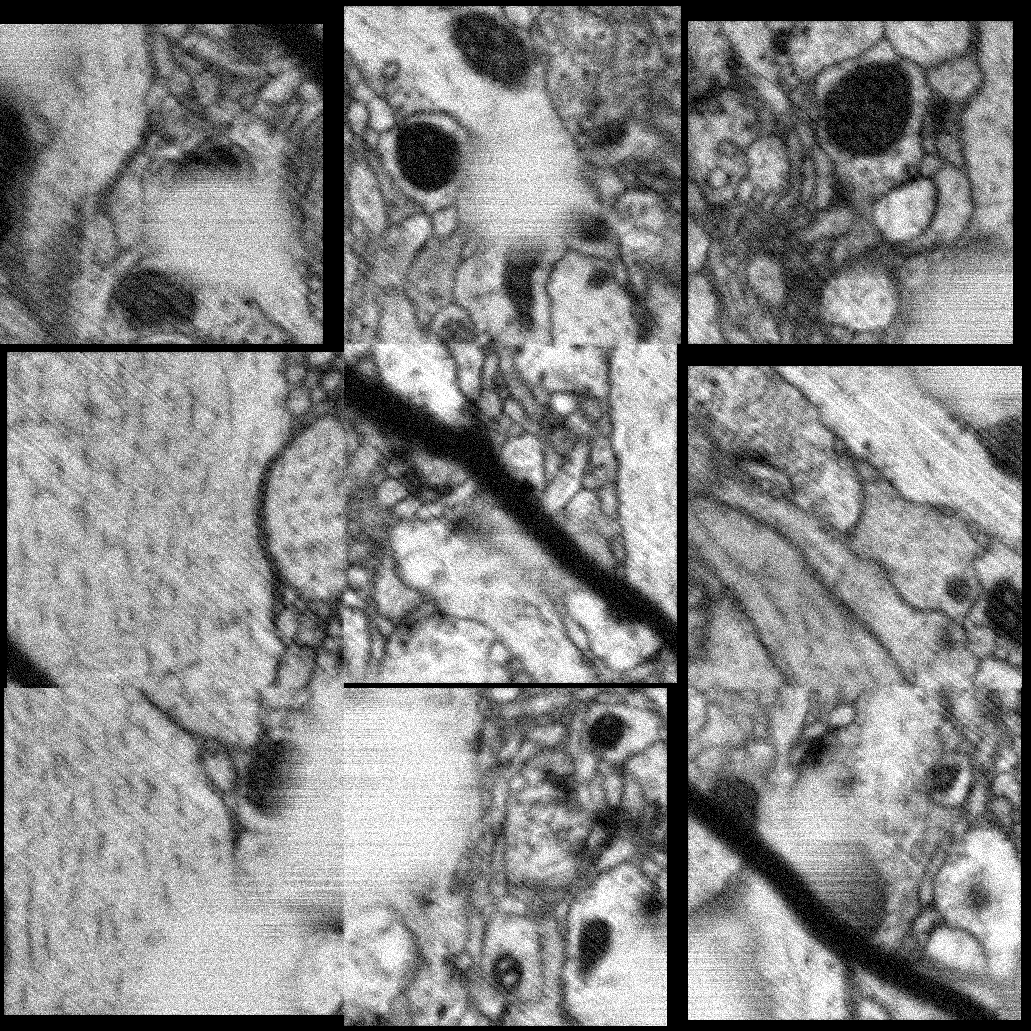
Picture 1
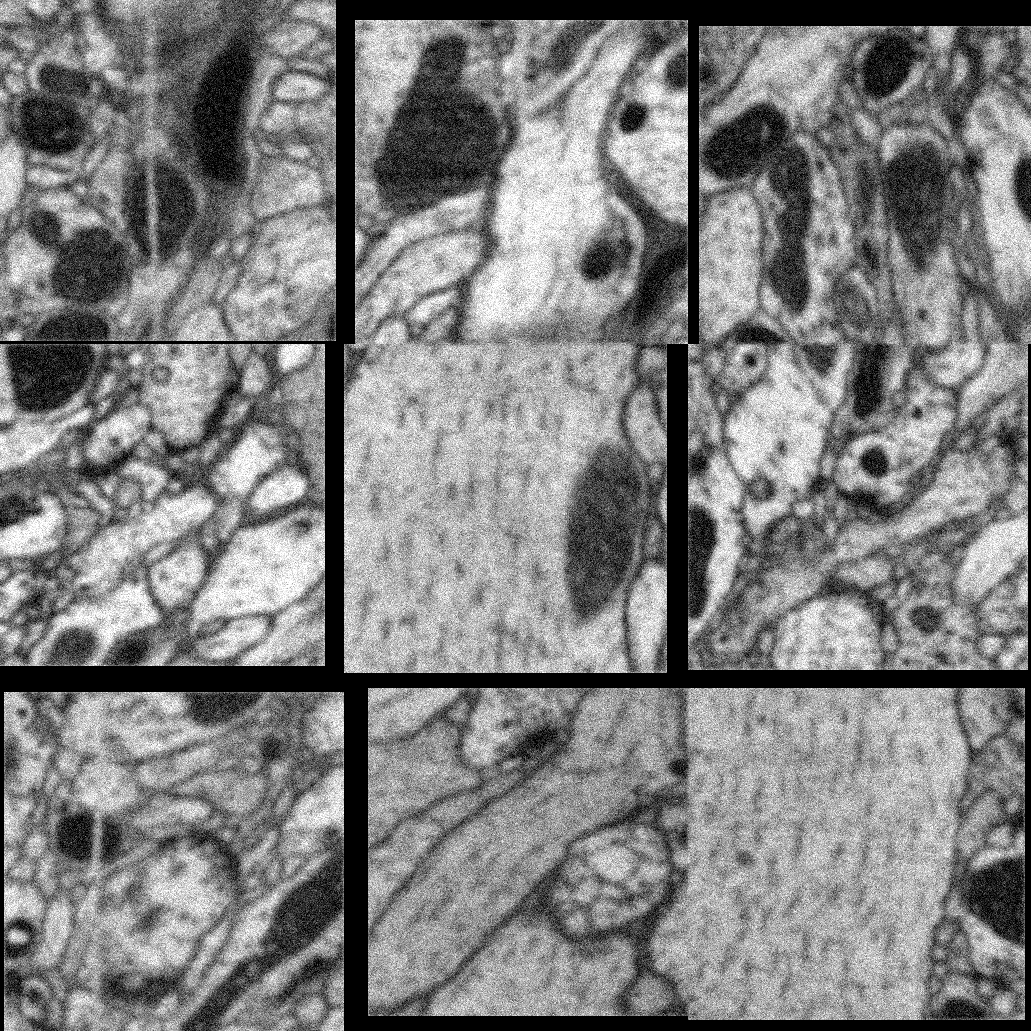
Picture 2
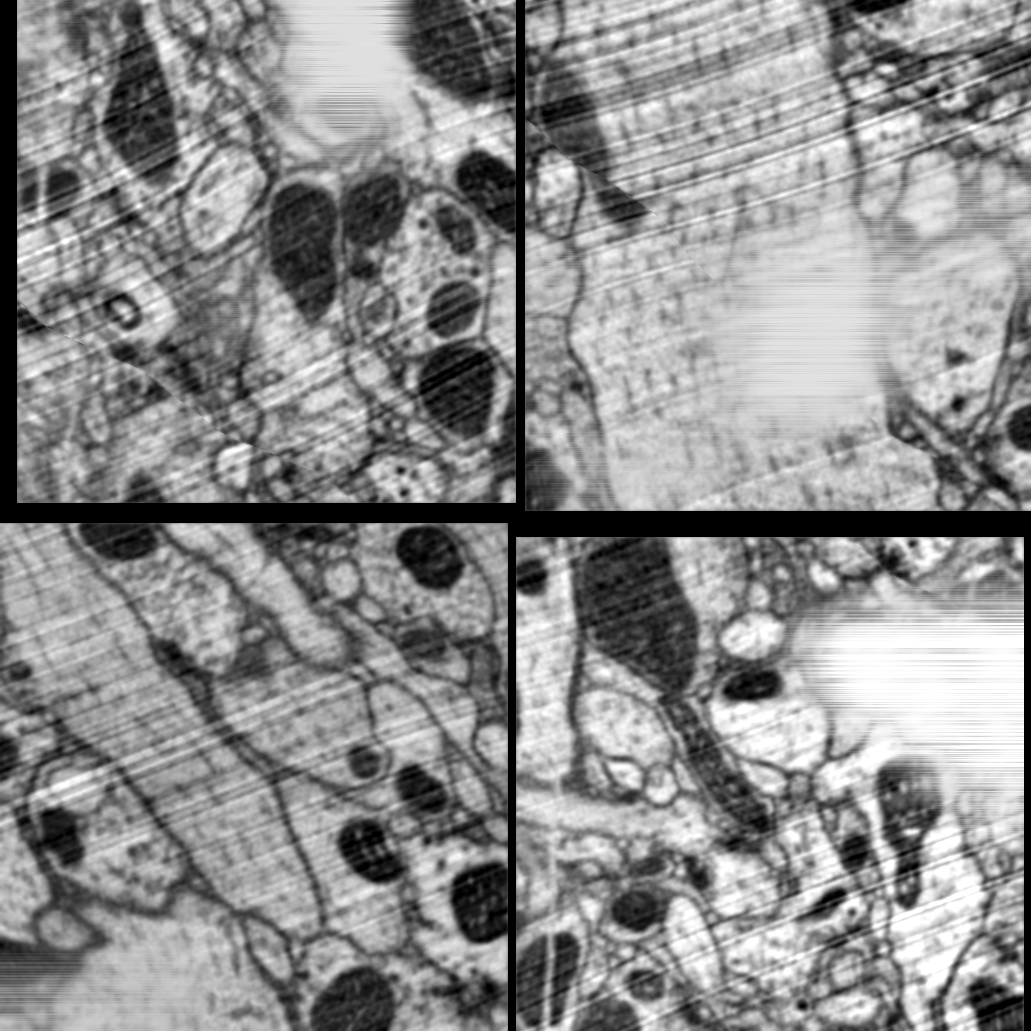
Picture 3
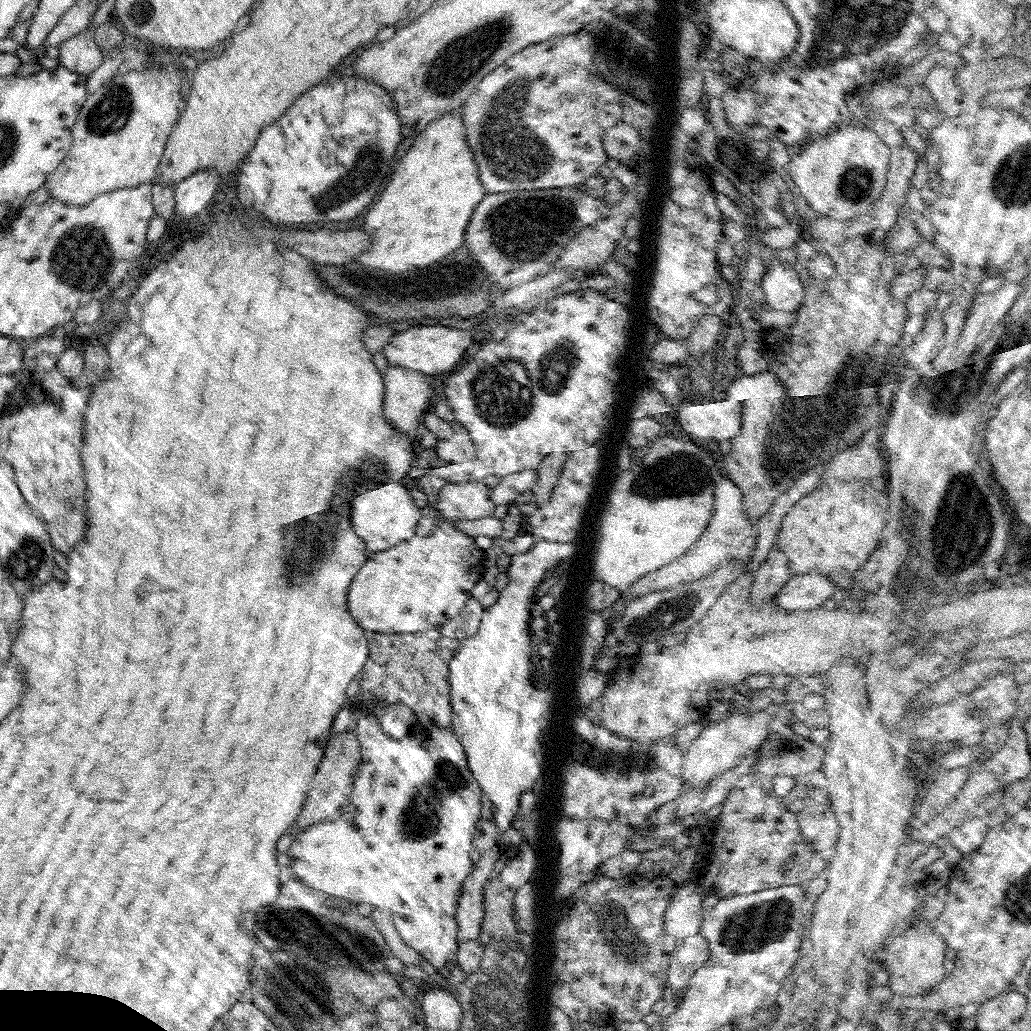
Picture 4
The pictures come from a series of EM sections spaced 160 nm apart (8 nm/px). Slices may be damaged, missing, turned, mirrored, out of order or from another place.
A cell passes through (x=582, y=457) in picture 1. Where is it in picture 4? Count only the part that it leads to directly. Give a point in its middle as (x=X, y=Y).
(x=384, y=518)

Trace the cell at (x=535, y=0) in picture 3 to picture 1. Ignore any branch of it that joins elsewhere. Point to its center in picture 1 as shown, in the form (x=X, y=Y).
(x=908, y=212)

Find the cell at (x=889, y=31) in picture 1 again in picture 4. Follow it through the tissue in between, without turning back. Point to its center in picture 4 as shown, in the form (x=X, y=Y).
(x=417, y=220)

